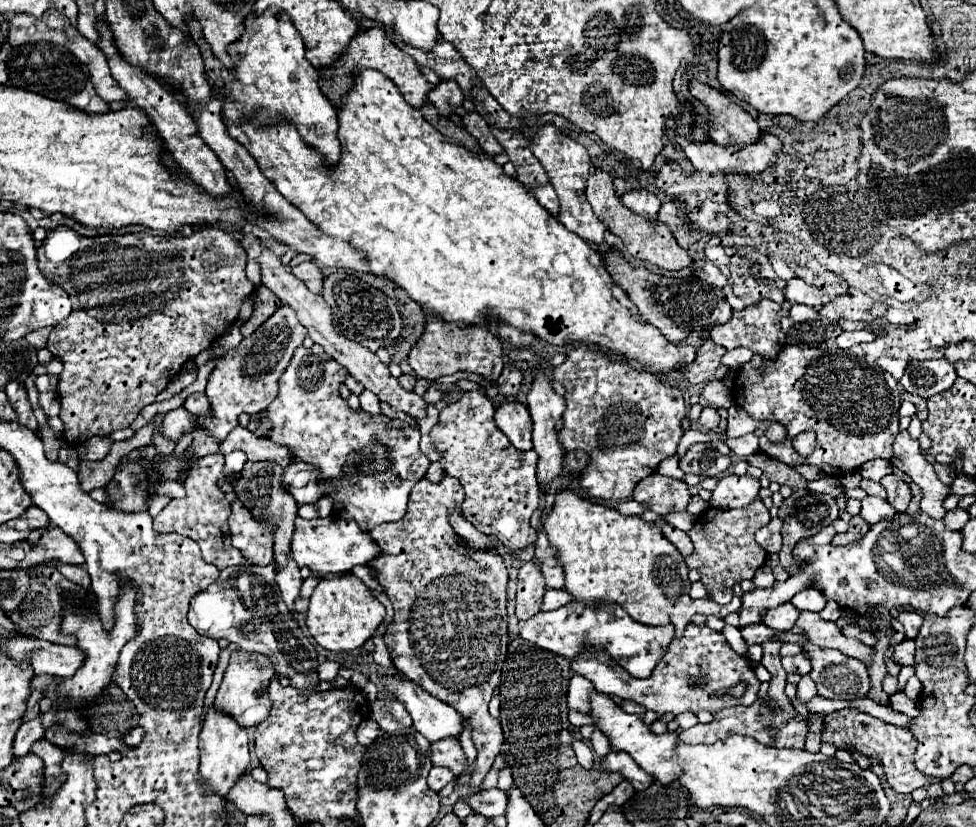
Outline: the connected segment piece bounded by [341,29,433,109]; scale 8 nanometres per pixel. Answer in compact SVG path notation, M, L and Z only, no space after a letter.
M367 29L367 31L359 31L357 37L351 39L349 47L345 47L345 53L341 55L341 63L355 63L355 69L375 69L383 75L387 75L389 79L395 81L395 85L399 87L401 95L405 97L405 101L415 107L421 109L427 103L427 95L433 89L431 83L421 75L419 65L415 63L415 59L411 55L407 55L405 51L397 49L381 29Z

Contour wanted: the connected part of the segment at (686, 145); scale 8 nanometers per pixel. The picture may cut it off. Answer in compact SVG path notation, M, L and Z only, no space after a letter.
M763 133L763 139L759 139L759 143L753 143L751 147L719 147L711 141L709 143L693 143L691 139L685 139L685 137L675 137L675 141L681 145L685 155L693 163L693 167L703 173L733 173L735 171L739 175L759 177L771 165L775 165L777 155L781 151L781 141L769 133Z

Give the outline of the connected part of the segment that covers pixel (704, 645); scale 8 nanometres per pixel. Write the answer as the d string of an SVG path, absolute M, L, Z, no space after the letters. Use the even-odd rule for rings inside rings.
M703 627L695 637L675 639L675 643L669 645L667 653L657 661L655 671L647 679L631 677L623 667L619 667L619 663L615 663L615 659L611 659L605 651L595 651L591 645L581 647L581 651L571 661L571 669L587 677L599 693L631 699L659 715L663 713L679 715L687 711L697 713L701 709L715 713L721 711L723 707L731 707L737 703L753 703L757 699L757 691L761 685L761 681L755 677L751 663L731 649L723 633L711 631L707 627ZM739 681L747 681L747 691L741 699L733 699L727 693L717 695L719 689L733 687Z

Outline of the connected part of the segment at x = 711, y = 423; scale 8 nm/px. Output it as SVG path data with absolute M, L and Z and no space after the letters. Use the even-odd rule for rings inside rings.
M705 407L703 411L701 411L701 419L699 419L699 427L703 429L703 431L711 431L711 429L715 429L719 425L719 415L717 415L717 411L715 411L715 407Z

